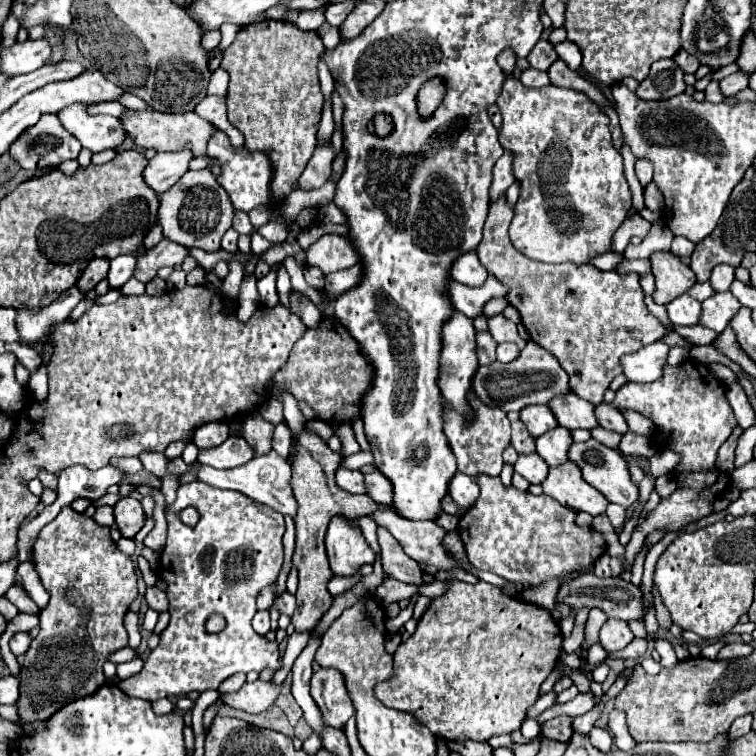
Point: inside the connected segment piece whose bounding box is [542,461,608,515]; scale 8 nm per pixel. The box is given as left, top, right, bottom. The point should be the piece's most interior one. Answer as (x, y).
(565, 483)

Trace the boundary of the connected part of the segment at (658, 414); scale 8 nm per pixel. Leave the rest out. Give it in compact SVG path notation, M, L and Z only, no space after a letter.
M686 361L680 367L666 365L664 375L652 383L626 383L622 389L616 391L612 407L620 411L632 409L648 417L652 423L658 425L656 441L670 443L670 449L682 455L682 461L674 469L678 477L678 489L668 499L660 501L660 505L642 523L640 531L632 533L632 539L626 545L626 569L630 569L634 565L636 553L642 547L642 541L650 531L660 527L668 531L678 531L686 523L712 513L712 501L730 483L728 475L720 473L714 465L716 453L736 427L736 419L732 407L724 397L724 385L712 377L706 365L696 365L696 361Z

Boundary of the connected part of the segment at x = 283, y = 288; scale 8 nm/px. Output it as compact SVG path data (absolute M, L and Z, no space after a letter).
M276 265L276 287L278 287L278 293L280 293L280 301L286 305L288 303L288 293L292 291L292 285L290 285L290 275L286 271L284 265Z

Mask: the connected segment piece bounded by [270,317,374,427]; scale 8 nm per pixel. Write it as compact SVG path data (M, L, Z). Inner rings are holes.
M326 317L316 329L306 329L306 333L296 341L286 367L274 375L270 385L272 391L274 383L278 387L288 387L298 401L306 401L314 409L320 421L338 427L360 417L362 397L370 389L372 379L374 365L364 357L356 339L336 317Z

